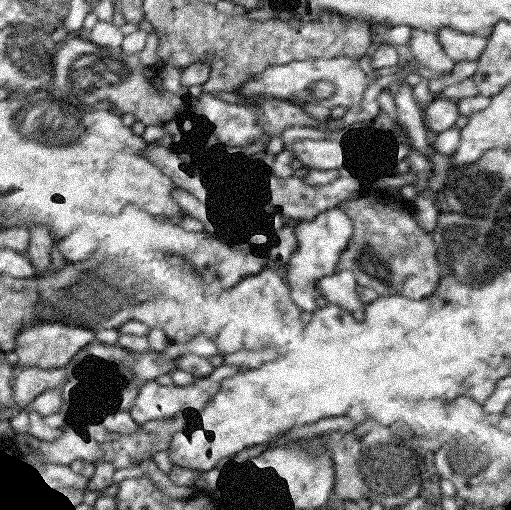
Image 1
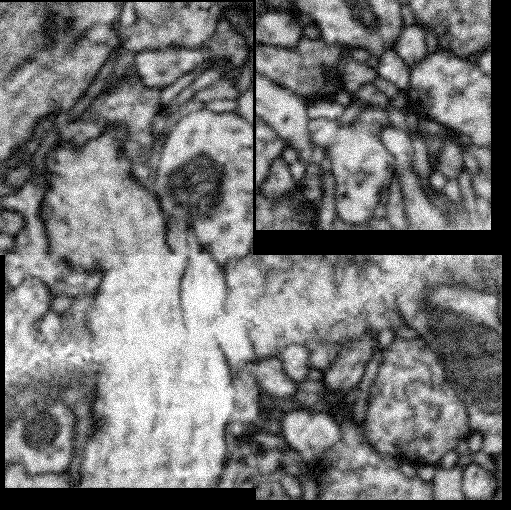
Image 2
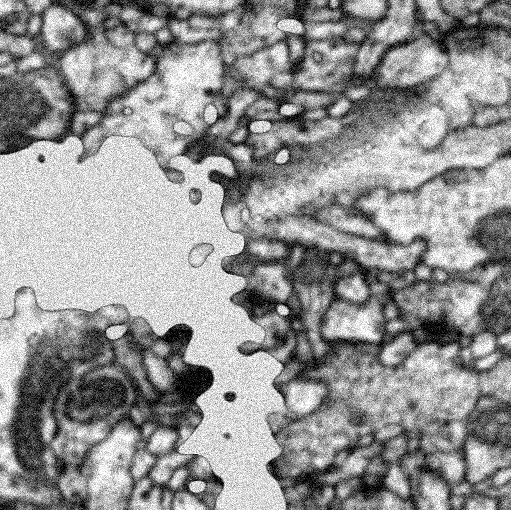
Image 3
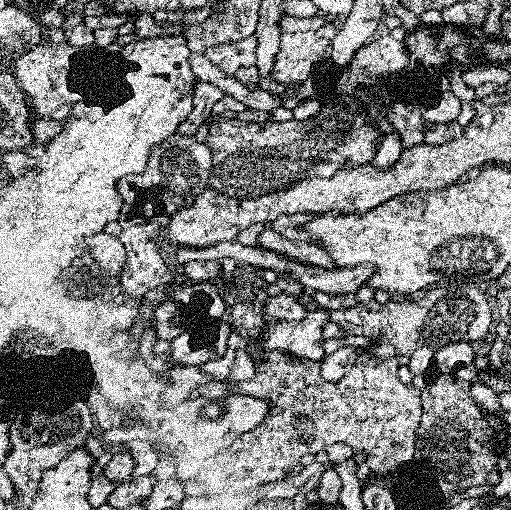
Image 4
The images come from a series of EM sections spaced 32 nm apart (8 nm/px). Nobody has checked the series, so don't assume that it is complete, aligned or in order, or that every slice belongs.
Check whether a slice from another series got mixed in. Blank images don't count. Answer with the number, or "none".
2

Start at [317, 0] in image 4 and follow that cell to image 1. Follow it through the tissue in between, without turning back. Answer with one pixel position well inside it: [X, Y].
[50, 400]

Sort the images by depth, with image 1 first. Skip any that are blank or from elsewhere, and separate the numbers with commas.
1, 3, 4

